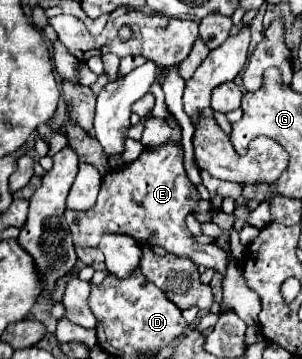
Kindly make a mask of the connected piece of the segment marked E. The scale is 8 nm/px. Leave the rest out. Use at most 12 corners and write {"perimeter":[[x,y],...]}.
{"perimeter":[[180,143],[146,147],[70,211],[74,247],[130,235],[226,273],[186,217],[200,203]]}

